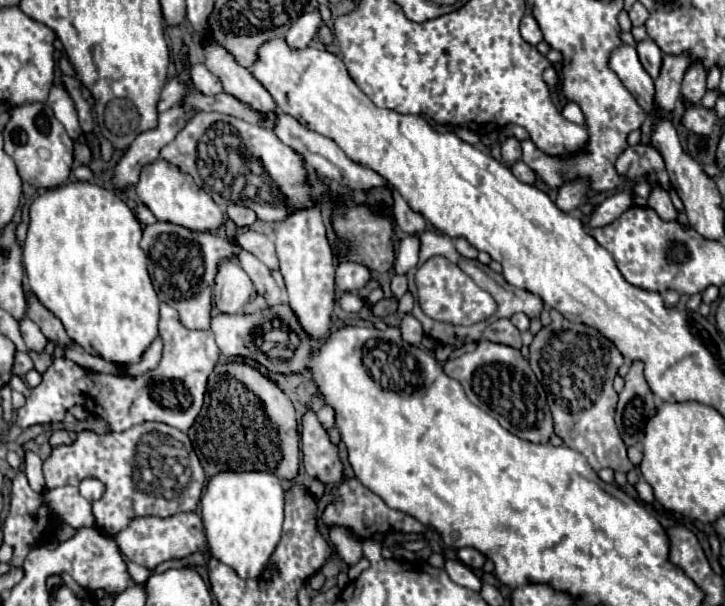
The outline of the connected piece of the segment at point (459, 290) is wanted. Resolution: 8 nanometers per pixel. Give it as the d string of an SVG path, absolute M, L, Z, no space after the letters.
M443 256L429 258L423 266L419 266L415 274L415 286L419 292L421 310L439 322L449 322L453 326L473 326L497 312L497 302L493 296L481 290L471 278L467 278L467 274L463 274L463 270L459 270L459 266L447 262Z

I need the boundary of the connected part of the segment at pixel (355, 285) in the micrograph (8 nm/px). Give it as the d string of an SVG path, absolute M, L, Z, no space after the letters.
M341 262L337 266L337 274L335 274L337 286L341 290L347 290L347 292L363 288L369 282L369 278L371 278L369 270L357 262Z

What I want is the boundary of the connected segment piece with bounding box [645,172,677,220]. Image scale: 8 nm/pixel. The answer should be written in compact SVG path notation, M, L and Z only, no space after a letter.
M649 172L649 174L645 176L645 180L653 186L653 188L651 188L651 194L649 194L649 198L647 198L647 206L651 206L661 218L667 218L667 220L677 218L677 210L675 210L671 198L669 198L669 192L661 186L661 180L659 180L657 172Z

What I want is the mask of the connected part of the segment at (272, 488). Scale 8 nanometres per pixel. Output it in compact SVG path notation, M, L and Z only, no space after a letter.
M217 472L209 478L207 488L201 496L201 518L207 534L211 554L223 564L231 566L241 578L257 578L263 572L267 558L273 554L279 544L283 526L283 487L273 472Z

